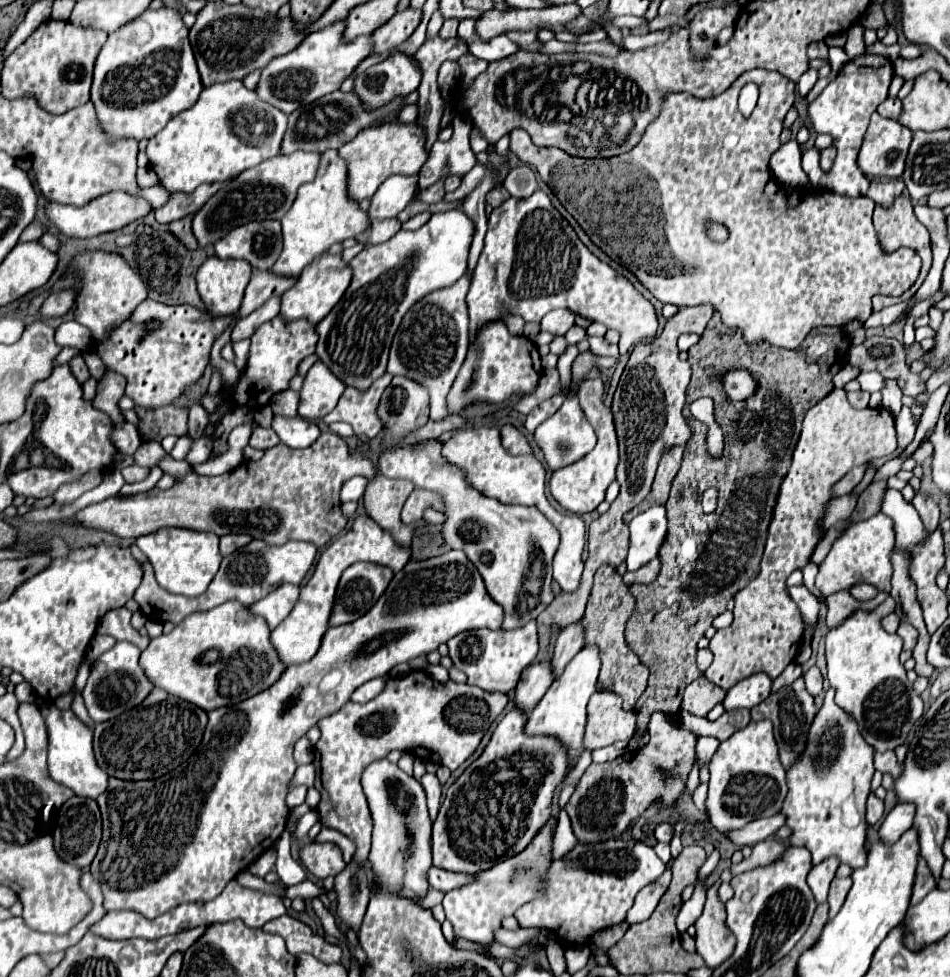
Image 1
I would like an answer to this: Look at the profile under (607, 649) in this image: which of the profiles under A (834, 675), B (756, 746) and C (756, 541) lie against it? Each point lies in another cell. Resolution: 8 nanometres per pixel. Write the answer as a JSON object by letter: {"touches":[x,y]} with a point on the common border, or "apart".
{"A":"apart","B":"apart","C":{"touches":[633,650]}}

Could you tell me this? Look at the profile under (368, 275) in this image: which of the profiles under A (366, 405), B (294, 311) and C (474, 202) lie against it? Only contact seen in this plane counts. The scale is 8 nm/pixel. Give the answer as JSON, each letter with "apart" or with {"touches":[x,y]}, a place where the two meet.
{"A":{"touches":[369,386]},"B":{"touches":[341,296]},"C":{"touches":[470,239]}}

